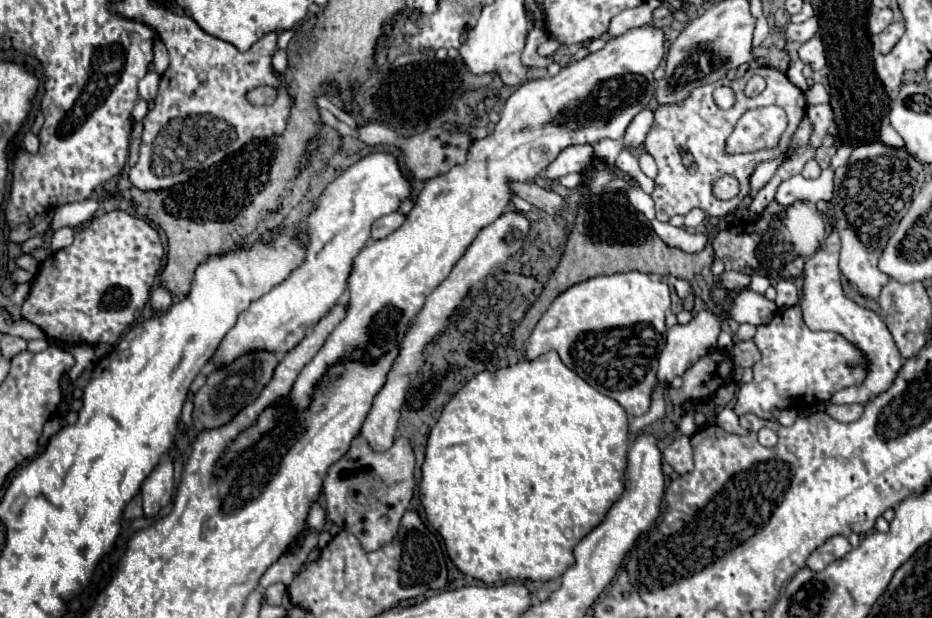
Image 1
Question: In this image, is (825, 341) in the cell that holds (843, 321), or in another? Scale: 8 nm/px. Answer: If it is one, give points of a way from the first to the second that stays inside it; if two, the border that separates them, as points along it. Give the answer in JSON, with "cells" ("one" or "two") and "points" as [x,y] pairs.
{"cells":"two","points":[[801,309],[804,322],[810,330],[823,330],[841,334],[848,342],[852,343],[852,346],[859,348],[865,357]]}

